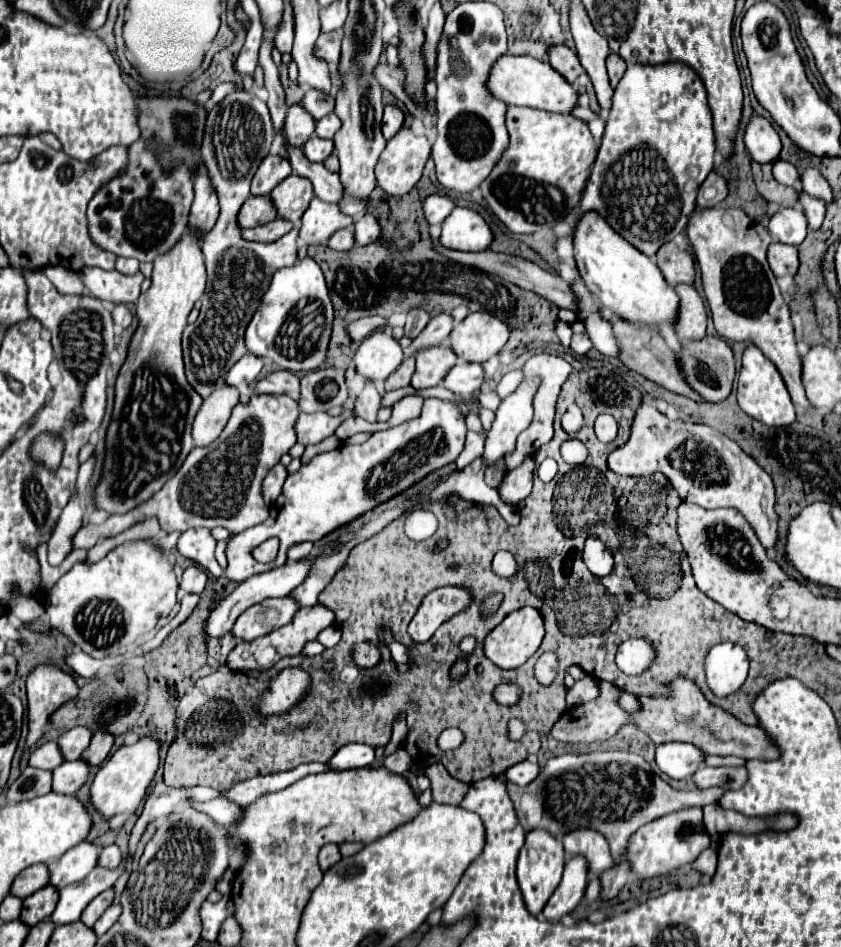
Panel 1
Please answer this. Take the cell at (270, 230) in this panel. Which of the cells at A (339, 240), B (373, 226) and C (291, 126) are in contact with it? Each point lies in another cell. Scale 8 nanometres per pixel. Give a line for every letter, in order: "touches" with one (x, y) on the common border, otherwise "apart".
A: apart
B: apart
C: apart

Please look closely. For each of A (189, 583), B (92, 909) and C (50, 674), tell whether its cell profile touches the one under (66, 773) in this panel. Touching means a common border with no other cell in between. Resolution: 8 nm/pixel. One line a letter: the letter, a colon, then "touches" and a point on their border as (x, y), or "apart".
A: apart
B: apart
C: apart

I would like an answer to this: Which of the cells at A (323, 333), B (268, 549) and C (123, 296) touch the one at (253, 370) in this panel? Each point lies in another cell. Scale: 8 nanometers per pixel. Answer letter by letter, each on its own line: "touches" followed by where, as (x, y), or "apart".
A: touches (258, 355)
B: apart
C: apart

